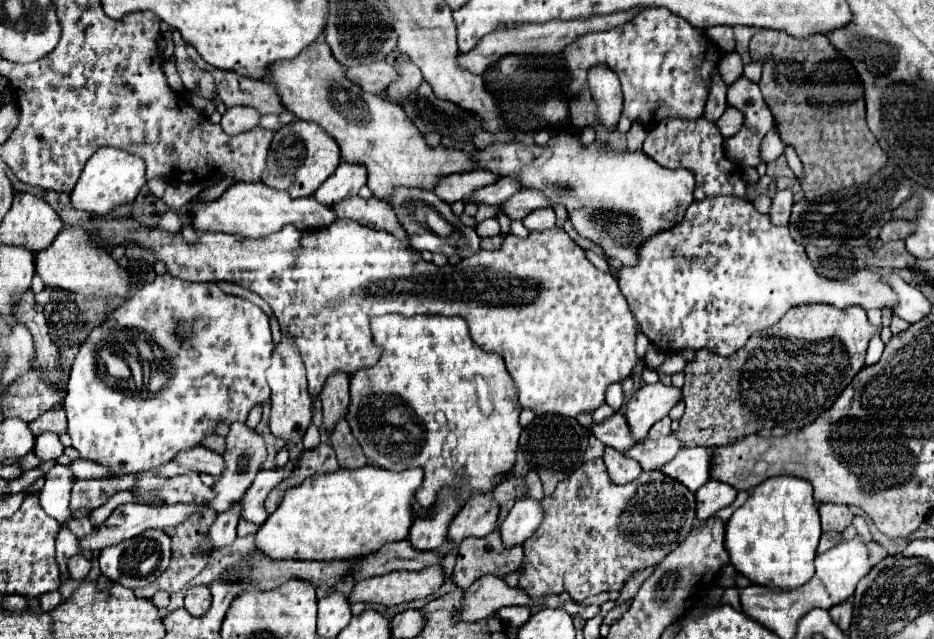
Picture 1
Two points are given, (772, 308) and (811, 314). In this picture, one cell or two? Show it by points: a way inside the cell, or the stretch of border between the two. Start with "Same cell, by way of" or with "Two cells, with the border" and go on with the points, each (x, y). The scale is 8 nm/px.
Two cells, with the border (738, 351), (754, 333), (776, 325), (791, 308), (805, 306), (805, 304), (810, 303), (825, 303), (837, 308), (860, 305), (860, 307), (866, 310)

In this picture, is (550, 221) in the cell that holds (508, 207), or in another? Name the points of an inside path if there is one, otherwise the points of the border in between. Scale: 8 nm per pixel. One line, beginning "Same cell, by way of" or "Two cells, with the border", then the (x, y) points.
Two cells, with the border (523, 220), (530, 213), (532, 213), (532, 211), (537, 211), (538, 209), (543, 209), (544, 207), (548, 206)

